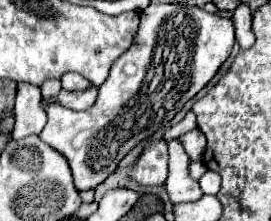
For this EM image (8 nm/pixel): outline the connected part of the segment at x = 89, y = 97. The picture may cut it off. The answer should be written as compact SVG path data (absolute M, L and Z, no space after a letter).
M88 87L84 91L66 91L66 89L62 89L56 97L42 97L42 107L46 109L48 105L64 105L68 109L82 111L82 109L88 109L88 107L94 105L96 95L98 95L96 87Z

